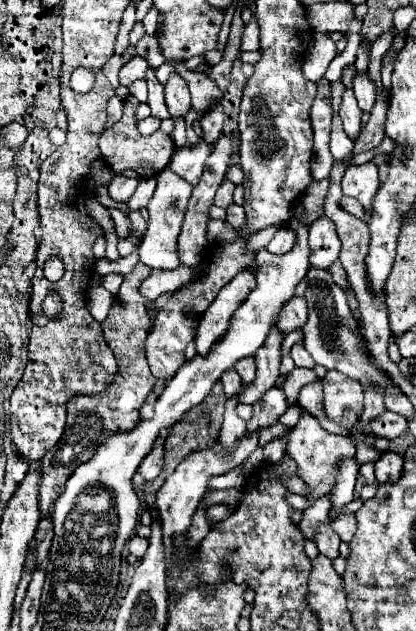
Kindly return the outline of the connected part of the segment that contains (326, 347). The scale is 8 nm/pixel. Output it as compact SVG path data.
M309 268L307 272L307 304L309 304L309 320L303 328L305 332L305 348L315 358L317 364L325 366L327 370L339 370L349 378L355 378L359 382L379 384L383 390L393 388L393 380L385 376L371 360L365 350L363 336L359 334L359 328L355 324L355 318L349 312L345 292L333 282L329 270L321 268Z

